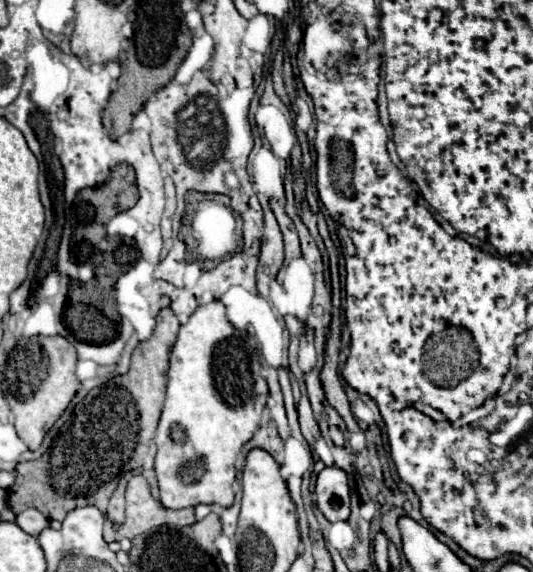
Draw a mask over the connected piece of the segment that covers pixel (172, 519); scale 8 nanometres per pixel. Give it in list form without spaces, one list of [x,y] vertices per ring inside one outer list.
[[[137,474],[129,480],[127,486],[127,518],[125,524],[119,530],[113,530],[113,524],[109,524],[109,538],[111,540],[121,540],[129,538],[133,540],[135,536],[143,534],[145,530],[153,526],[163,526],[163,524],[173,524],[173,526],[189,526],[195,522],[195,510],[193,508],[183,508],[183,510],[169,510],[161,506],[149,490],[147,480]]]

